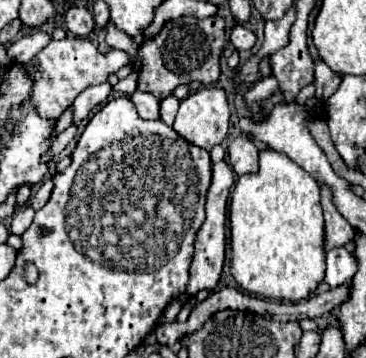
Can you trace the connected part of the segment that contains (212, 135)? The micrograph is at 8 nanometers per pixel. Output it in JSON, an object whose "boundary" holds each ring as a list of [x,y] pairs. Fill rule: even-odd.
{"boundary":[[[209,86],[209,88],[197,90],[181,100],[173,128],[191,144],[211,150],[215,144],[221,144],[225,140],[225,136],[229,132],[229,116],[231,116],[231,110],[229,110],[225,90],[217,88],[217,86]]]}

